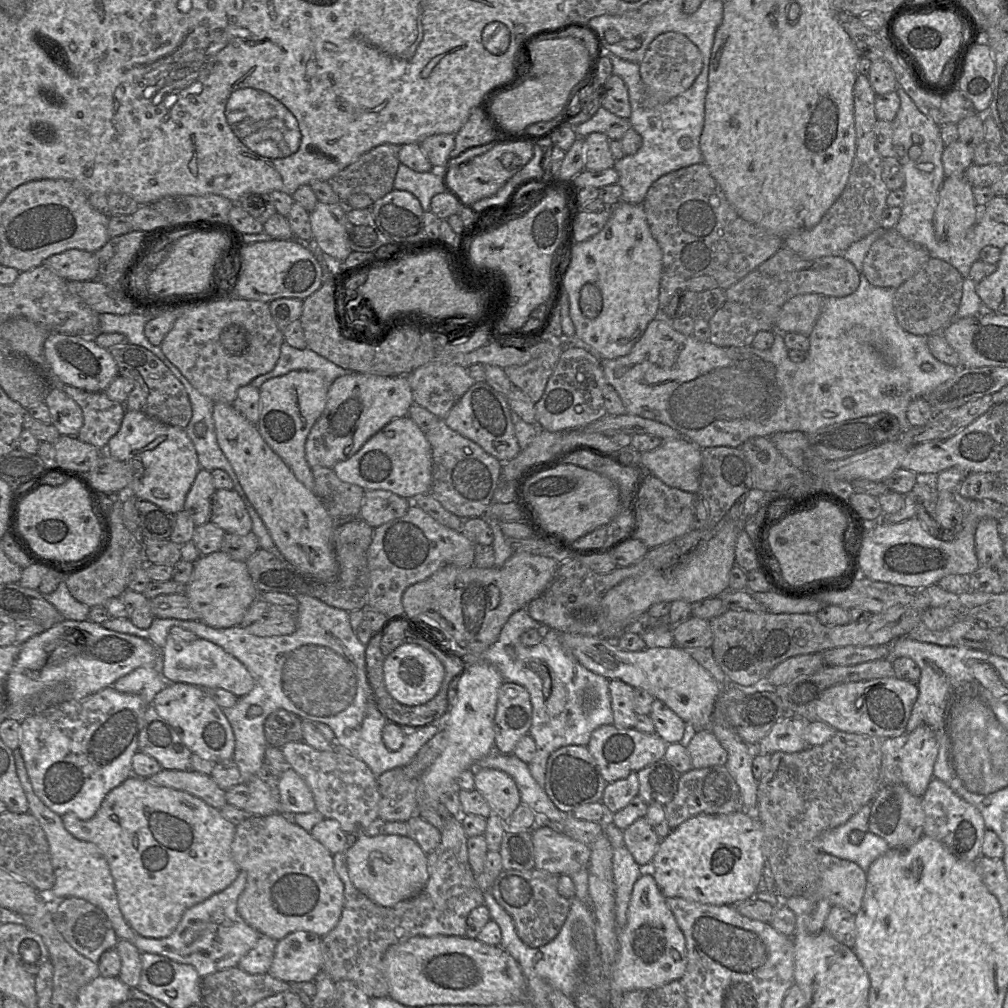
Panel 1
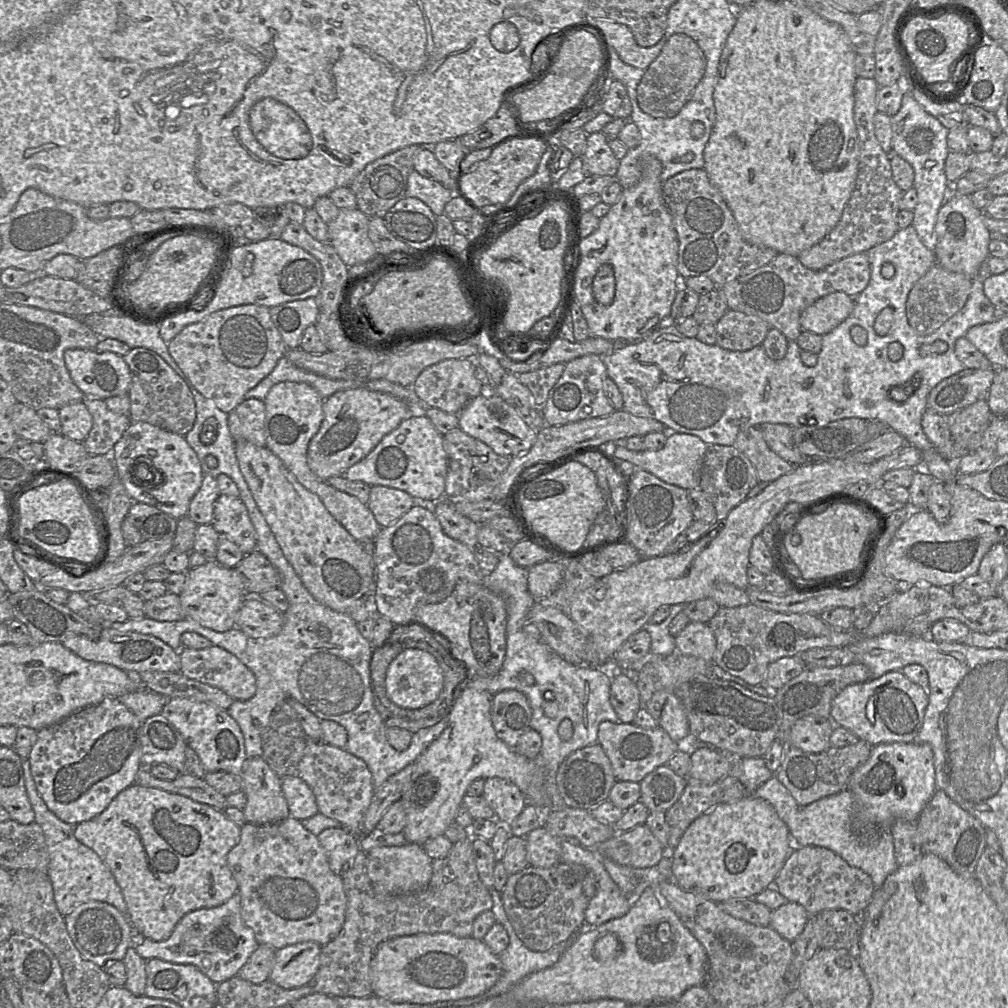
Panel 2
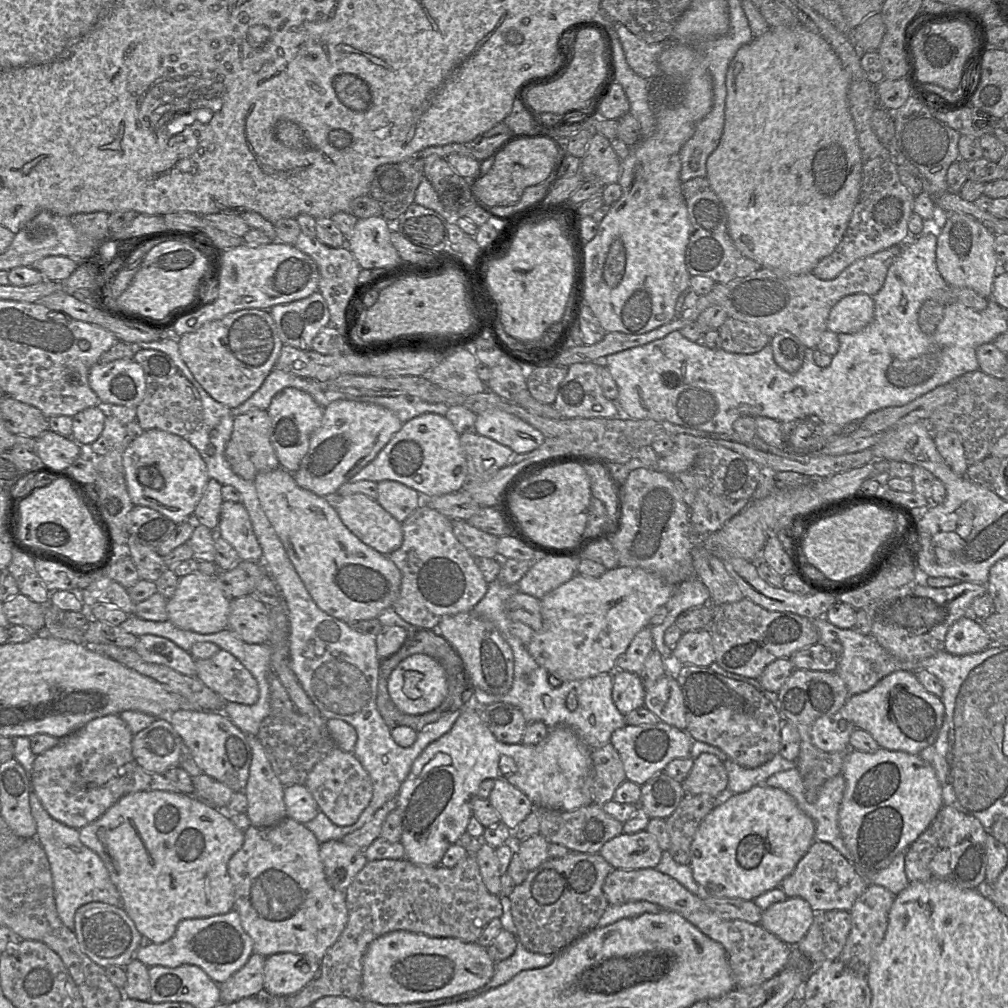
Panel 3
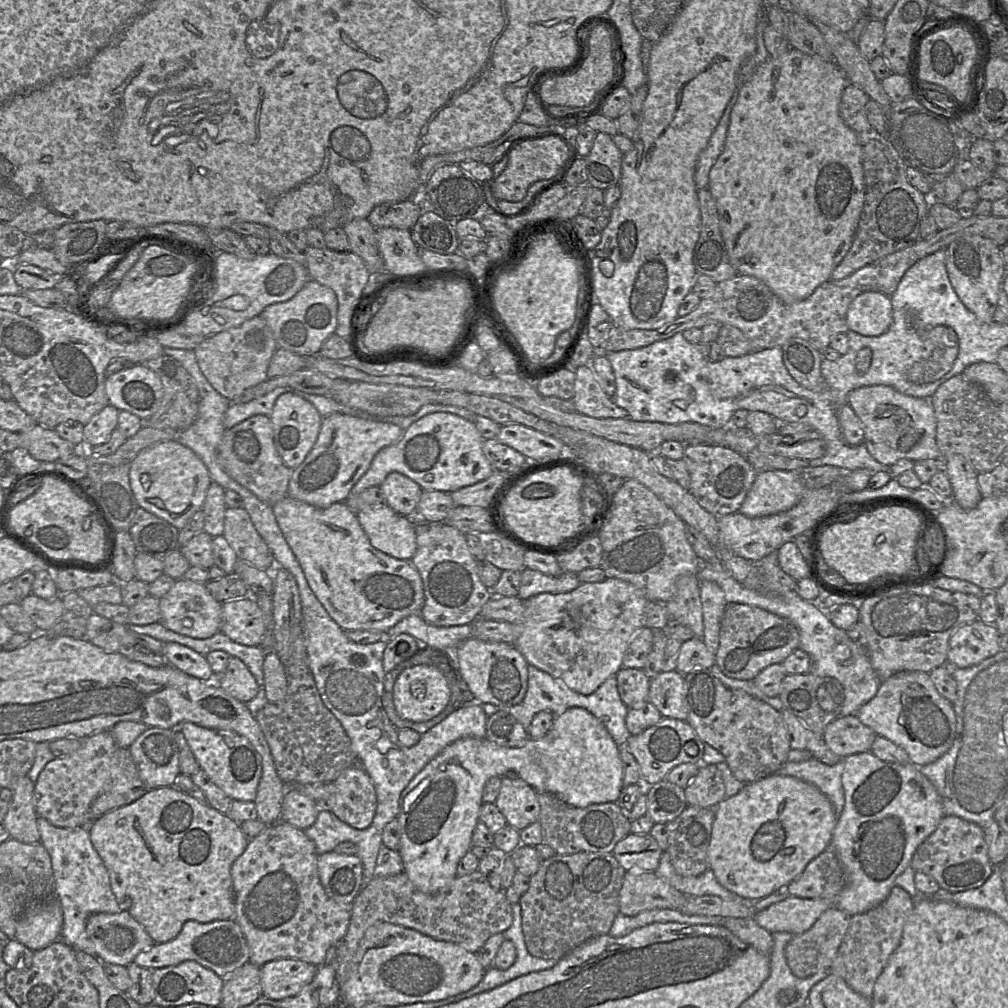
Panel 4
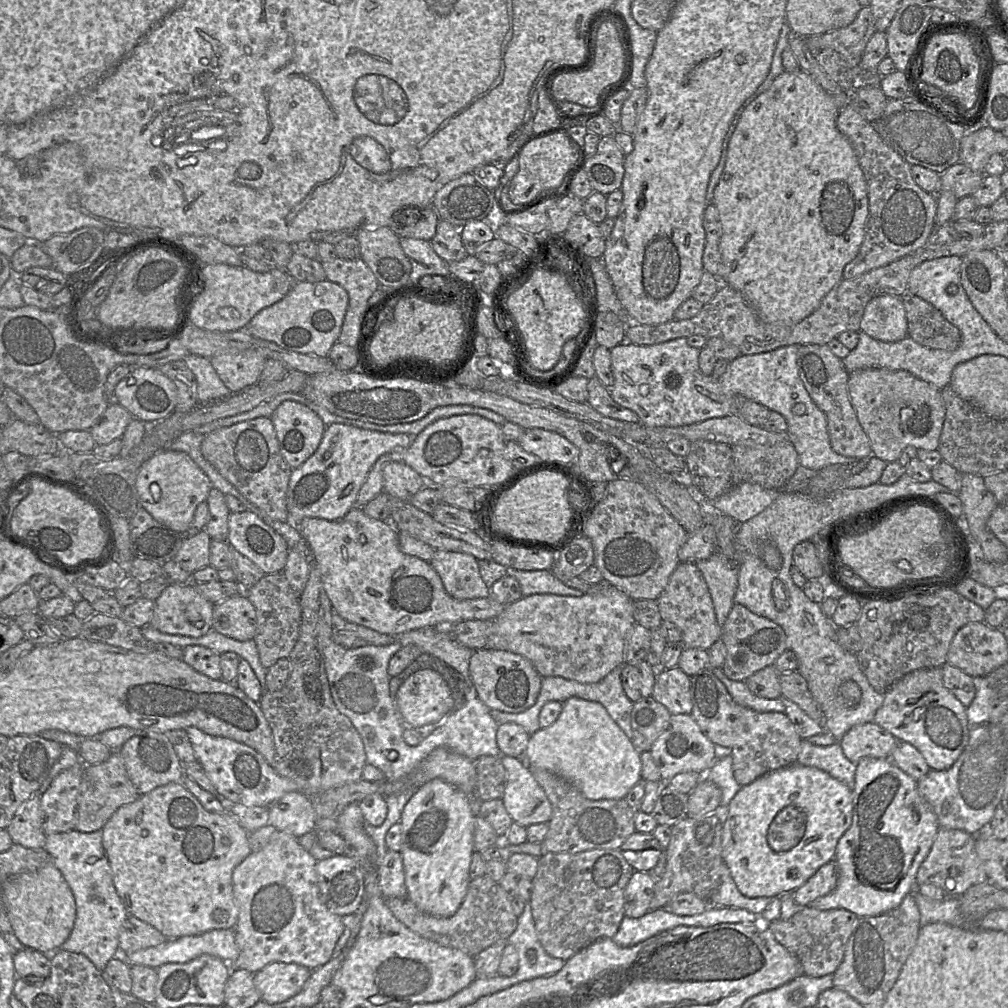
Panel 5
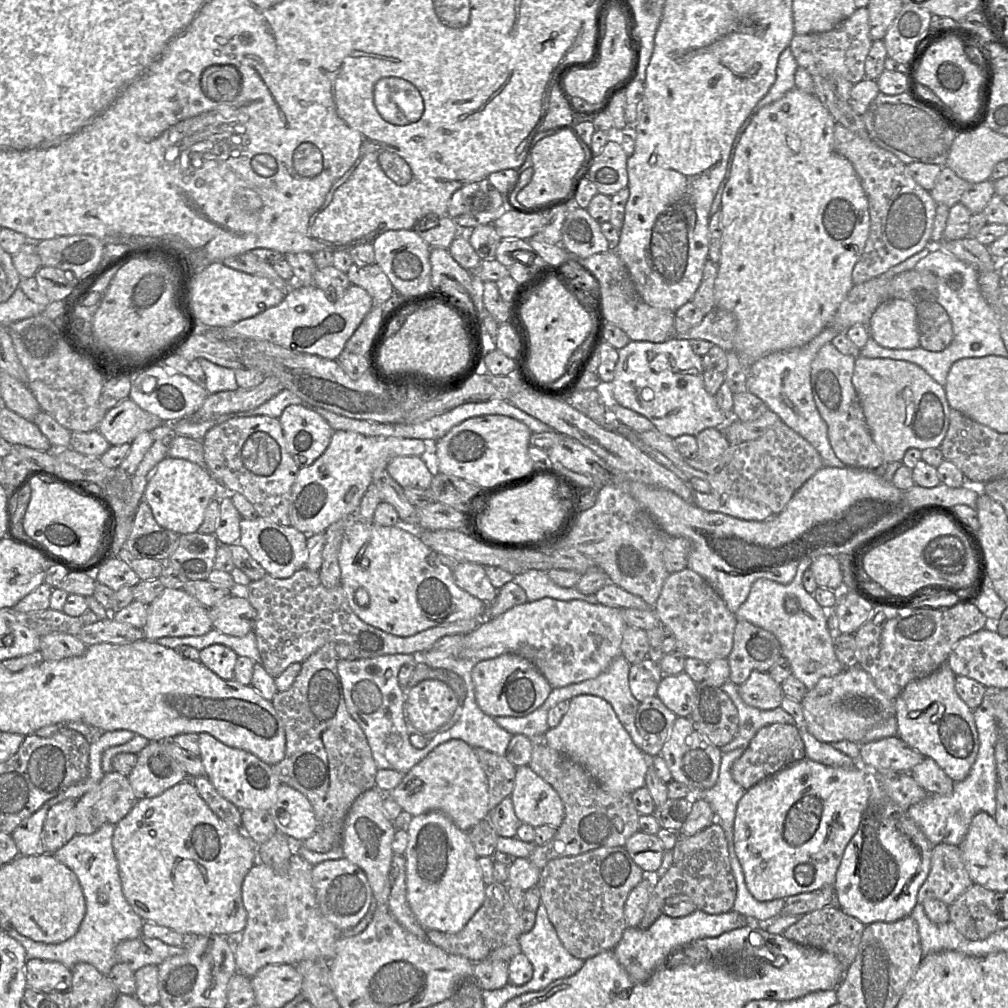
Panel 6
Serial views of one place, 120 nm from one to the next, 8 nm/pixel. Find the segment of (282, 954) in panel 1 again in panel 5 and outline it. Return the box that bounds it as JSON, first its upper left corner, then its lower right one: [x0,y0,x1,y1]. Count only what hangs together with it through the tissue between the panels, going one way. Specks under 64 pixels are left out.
[253,962,311,1004]

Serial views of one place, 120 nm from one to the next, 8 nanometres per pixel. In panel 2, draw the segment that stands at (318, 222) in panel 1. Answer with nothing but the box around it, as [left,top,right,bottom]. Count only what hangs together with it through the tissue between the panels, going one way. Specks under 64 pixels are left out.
[327,209,378,267]

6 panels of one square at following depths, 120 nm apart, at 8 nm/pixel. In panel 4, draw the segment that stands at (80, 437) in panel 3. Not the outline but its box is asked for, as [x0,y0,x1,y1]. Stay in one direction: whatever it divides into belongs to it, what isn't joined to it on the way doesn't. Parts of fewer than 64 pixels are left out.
[83,404,119,447]

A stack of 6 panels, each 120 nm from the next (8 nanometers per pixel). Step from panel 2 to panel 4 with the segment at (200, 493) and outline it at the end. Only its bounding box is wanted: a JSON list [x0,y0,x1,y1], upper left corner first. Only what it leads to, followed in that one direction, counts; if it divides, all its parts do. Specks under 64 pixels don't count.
[201,482,226,538]

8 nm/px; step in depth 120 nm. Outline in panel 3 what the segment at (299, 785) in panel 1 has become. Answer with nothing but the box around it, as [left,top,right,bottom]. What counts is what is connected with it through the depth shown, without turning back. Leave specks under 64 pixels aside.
[284,784,320,824]

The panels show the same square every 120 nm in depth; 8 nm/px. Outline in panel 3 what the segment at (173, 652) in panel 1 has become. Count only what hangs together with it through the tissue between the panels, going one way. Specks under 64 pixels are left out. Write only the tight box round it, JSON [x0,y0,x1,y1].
[195,649,259,705]

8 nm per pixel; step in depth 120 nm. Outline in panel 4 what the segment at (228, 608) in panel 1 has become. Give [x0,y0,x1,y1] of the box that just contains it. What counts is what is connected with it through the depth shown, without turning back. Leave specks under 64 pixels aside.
[159,578,222,639]

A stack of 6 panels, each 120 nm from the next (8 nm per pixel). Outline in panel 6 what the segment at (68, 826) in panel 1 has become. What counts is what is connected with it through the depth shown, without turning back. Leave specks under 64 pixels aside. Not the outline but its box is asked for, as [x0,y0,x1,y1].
[112,778,257,938]

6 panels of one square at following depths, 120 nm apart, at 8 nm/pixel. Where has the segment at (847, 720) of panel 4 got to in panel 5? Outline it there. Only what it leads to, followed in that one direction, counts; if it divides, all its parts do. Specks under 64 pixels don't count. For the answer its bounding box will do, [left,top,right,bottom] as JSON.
[837,723,899,764]

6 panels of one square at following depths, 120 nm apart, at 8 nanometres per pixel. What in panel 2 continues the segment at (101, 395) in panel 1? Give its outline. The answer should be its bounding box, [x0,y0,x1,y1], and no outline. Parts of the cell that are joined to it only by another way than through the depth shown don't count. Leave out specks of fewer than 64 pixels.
[82,396,131,455]

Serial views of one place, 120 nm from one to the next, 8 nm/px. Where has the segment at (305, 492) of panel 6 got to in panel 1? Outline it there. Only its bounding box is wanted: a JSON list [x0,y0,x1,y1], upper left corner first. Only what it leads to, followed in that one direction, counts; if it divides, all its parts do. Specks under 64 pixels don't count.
[305,373,414,468]

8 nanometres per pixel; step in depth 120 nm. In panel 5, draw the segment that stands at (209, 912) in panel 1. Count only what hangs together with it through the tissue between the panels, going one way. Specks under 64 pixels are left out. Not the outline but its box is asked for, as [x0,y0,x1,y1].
[121,929,239,969]

